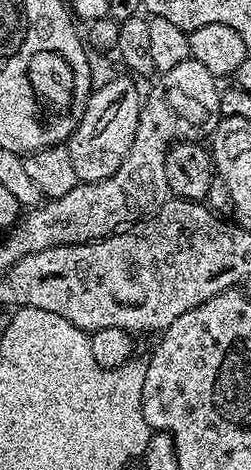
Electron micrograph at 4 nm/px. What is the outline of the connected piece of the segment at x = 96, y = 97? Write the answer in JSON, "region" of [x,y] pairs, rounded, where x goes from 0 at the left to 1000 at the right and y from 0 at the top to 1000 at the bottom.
{"region":[[[434,168],[406,185],[398,179],[359,200],[331,249],[267,298],[283,351],[299,351],[299,368],[327,389],[442,377],[490,351],[490,334],[522,326],[522,300],[538,300],[538,274],[554,274],[570,202],[546,196],[534,170],[514,168]]]}

